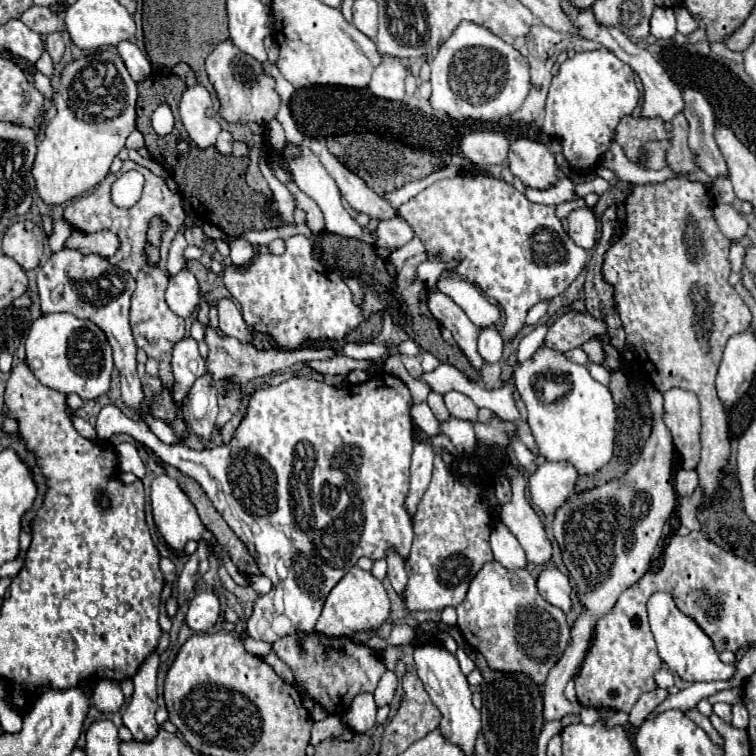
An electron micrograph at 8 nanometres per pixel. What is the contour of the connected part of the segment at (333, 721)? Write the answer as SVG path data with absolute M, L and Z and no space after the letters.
M328 715L322 721L313 722L310 743L317 746L326 739L352 739L352 737L354 737L352 729L342 723L340 715Z

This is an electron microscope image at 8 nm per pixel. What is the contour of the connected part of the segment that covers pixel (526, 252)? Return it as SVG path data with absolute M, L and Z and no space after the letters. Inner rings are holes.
M458 175L454 179L438 181L404 203L398 209L398 215L408 221L416 237L424 243L428 261L458 261L450 273L460 275L502 305L506 311L506 323L500 331L504 345L510 345L512 339L524 329L524 319L530 307L560 295L586 265L586 251L580 249L564 231L562 221L556 217L556 205L532 203L522 191L492 175Z

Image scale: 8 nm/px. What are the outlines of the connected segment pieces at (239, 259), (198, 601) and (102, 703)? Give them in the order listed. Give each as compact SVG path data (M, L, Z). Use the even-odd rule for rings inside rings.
M234 239L232 241L232 245L230 245L230 259L232 259L234 265L250 261L252 255L254 255L254 249L252 249L252 245L248 241L244 241L244 239Z
M200 591L192 597L186 613L186 623L192 631L204 633L214 627L220 617L220 601L212 591Z
M106 679L96 683L92 699L94 699L94 705L104 713L114 713L124 703L124 695L122 695L120 685L116 681L106 681Z

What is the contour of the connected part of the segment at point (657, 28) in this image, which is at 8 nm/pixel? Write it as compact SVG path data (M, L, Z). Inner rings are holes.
M654 9L650 17L650 33L656 39L672 39L676 35L676 19L672 9Z

